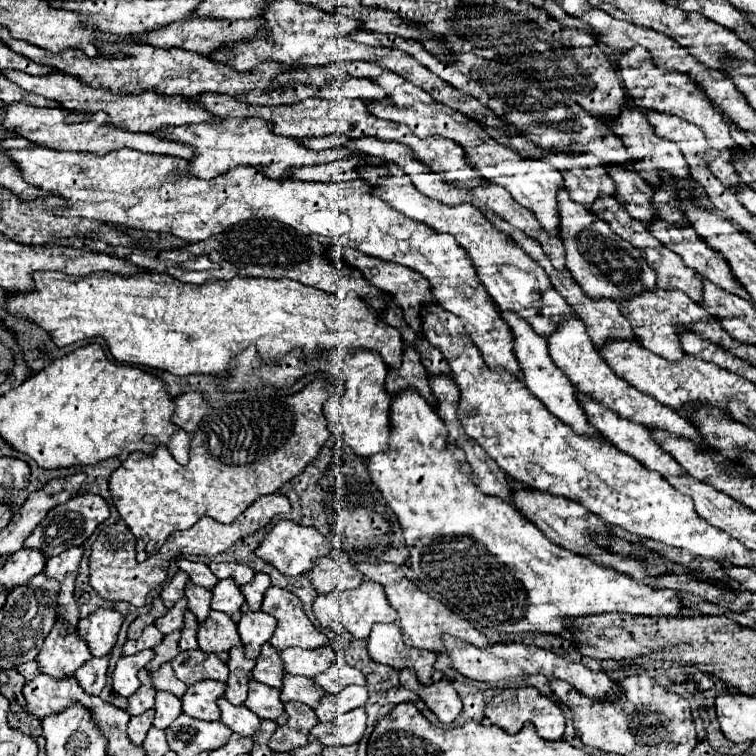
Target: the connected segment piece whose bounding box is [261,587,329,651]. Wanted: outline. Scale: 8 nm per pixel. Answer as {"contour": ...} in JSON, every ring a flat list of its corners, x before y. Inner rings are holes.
{"contour":[[269,587,261,611,277,619,275,633,269,641,277,651,295,645,301,649,317,649,329,645,329,639,309,621,309,617,303,613,301,601,291,591]]}

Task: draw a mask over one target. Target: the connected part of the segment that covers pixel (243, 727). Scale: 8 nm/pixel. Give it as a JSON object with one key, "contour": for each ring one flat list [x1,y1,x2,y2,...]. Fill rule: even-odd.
{"contour":[[221,697,217,701,219,709,221,709,221,721,233,731,239,733,241,737,253,737,261,725,261,719,255,717,255,713,251,713,245,705,231,705,225,697]]}

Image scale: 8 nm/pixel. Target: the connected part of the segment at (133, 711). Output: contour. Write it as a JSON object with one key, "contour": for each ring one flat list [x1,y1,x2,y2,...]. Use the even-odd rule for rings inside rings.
{"contour":[[141,669,137,675,139,675,139,681,141,681,141,687,129,697,129,705,127,705,129,715,141,715,155,705,155,693,157,691,151,685,147,669]]}

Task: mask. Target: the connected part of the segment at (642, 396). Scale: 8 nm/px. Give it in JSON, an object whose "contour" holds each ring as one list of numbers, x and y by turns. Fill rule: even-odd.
{"contour":[[561,317,555,333,547,339,547,349,549,349,549,355,551,355,553,363,571,379,571,383,575,387,583,389,585,393,595,397,595,401,599,401,601,405,619,413,619,417,641,423,645,427,659,427,659,429,665,429,669,433,679,433,679,435,689,437,691,441,697,441,697,443,703,441,699,437,697,429,693,425,689,425,683,417,679,417,673,409,667,409,667,405,655,401,647,393,639,393,633,385,629,385,627,381,617,377,609,369,609,365,605,365,605,361,599,357,595,345,591,345,591,339,587,337,587,331,583,329,583,323,577,317]]}

